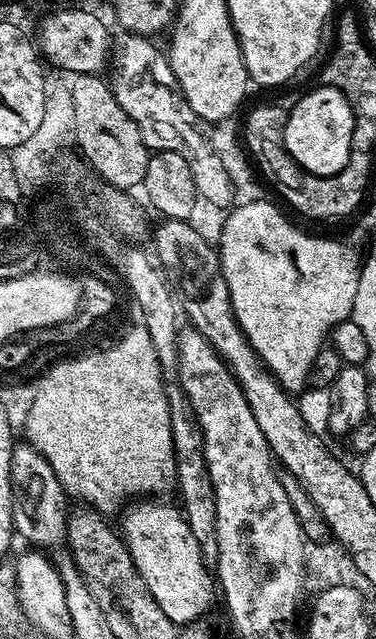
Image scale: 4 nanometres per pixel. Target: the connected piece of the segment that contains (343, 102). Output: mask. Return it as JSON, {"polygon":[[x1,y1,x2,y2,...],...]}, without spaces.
{"polygon":[[320,85,303,95,295,108,287,111,285,125,285,150,305,168,310,175,335,175,349,161,351,138,355,128,355,115,346,95,335,87]]}

